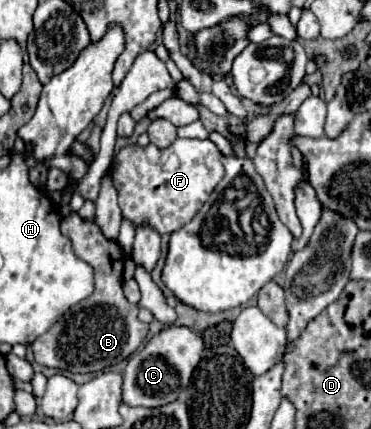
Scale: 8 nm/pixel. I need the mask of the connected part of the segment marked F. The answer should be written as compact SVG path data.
M177 138L165 150L159 150L153 144L149 144L147 148L127 146L115 156L113 172L123 216L129 218L135 226L149 224L159 234L171 234L187 224L195 216L195 212L209 200L211 192L223 176L225 170L221 164L221 152L209 138Z

